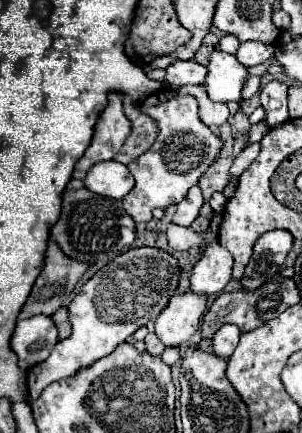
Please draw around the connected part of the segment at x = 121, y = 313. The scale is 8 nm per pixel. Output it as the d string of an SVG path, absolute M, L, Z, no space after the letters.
M154 247L130 249L118 255L112 263L94 273L74 295L68 305L68 321L72 325L72 335L64 341L58 341L52 349L50 357L32 369L28 369L26 385L28 385L28 403L36 401L40 393L54 381L68 379L76 375L80 369L90 367L96 359L106 357L120 345L128 341L128 337L148 321L156 321L162 307L166 307L168 299L178 289L180 267L178 261Z

